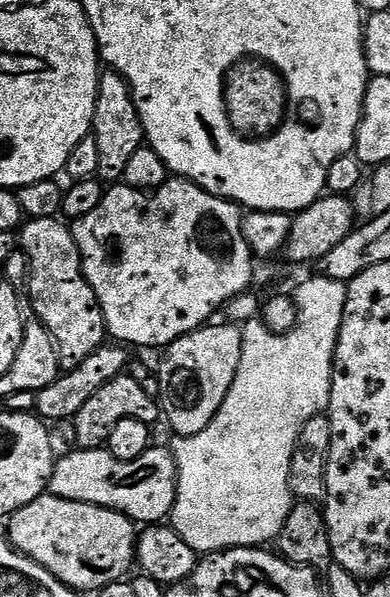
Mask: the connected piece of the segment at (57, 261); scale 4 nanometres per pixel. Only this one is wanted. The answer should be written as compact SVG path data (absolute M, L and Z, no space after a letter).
M58 218L29 219L20 230L20 250L30 261L32 314L45 324L46 331L54 337L59 367L67 371L84 364L88 356L104 345L108 335L96 292L92 292L82 271L82 257L76 248L73 229Z

